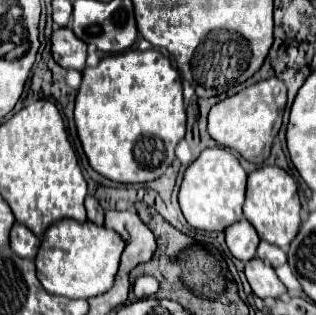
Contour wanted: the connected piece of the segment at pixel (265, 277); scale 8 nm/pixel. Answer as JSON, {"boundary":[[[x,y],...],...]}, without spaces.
{"boundary":[[[253,257],[251,261],[245,263],[245,277],[247,277],[253,293],[261,299],[267,299],[267,297],[277,299],[287,291],[285,285],[275,275],[273,267],[269,263],[261,261],[259,257]]]}

